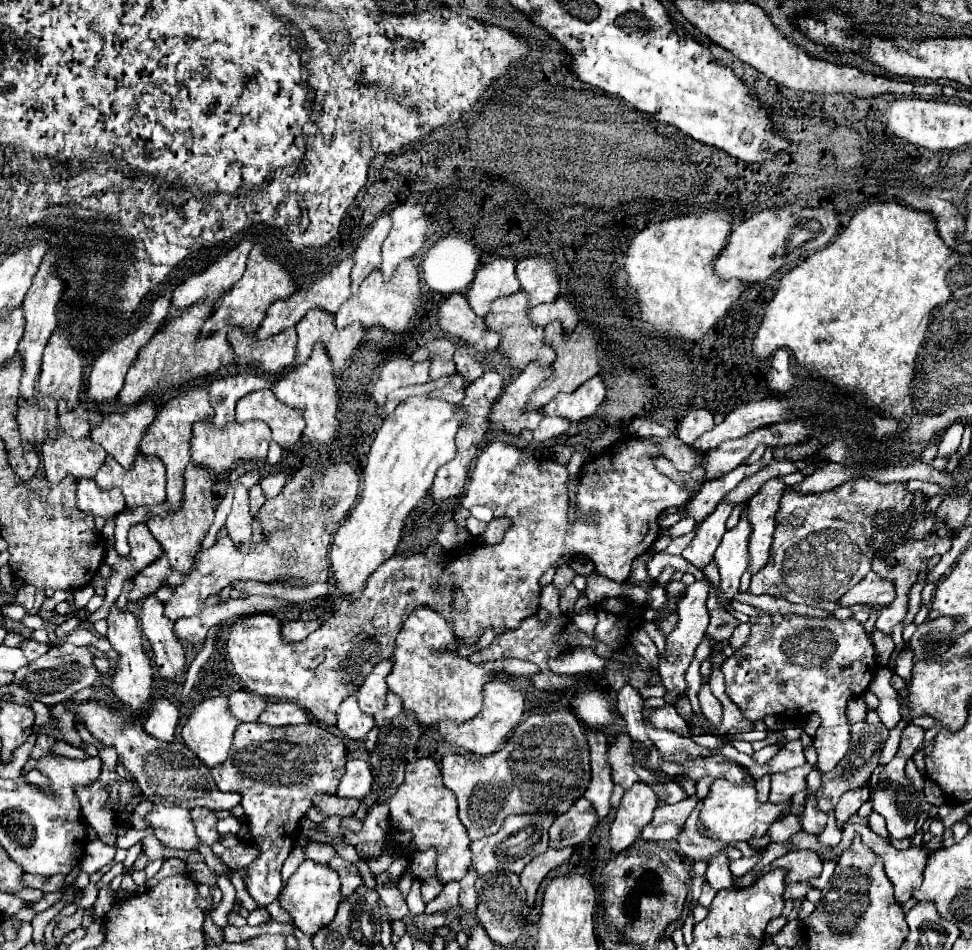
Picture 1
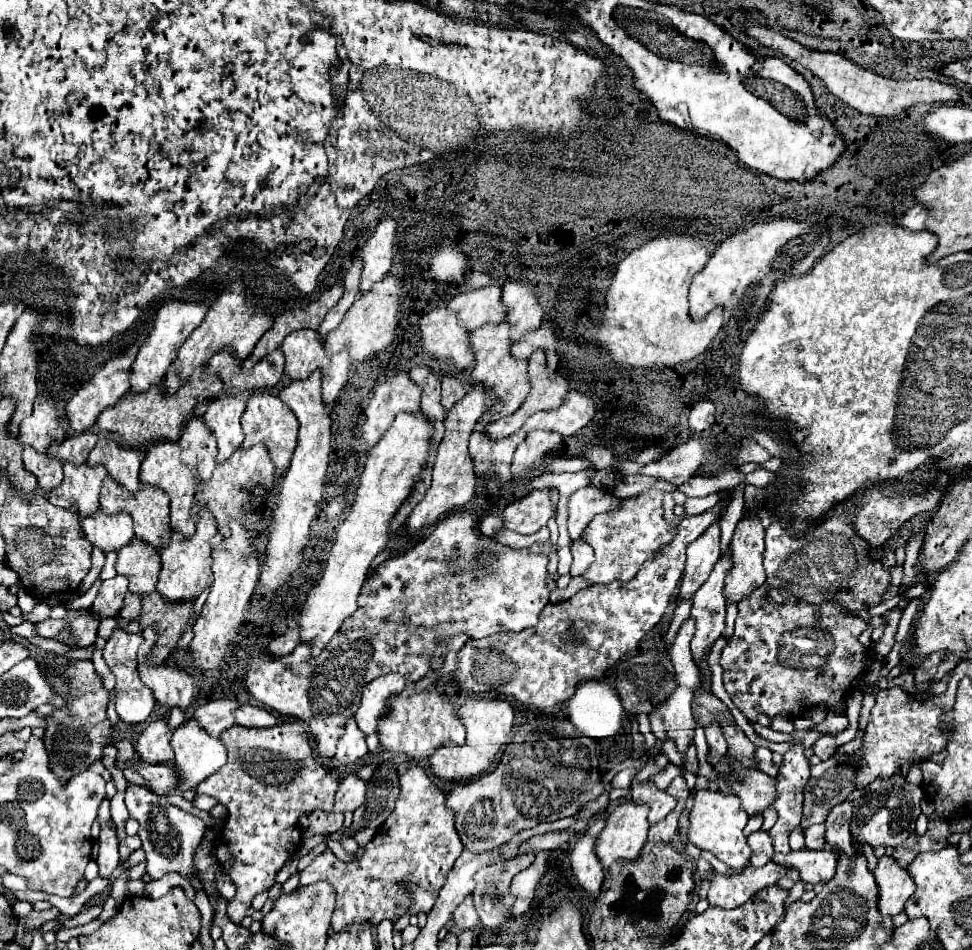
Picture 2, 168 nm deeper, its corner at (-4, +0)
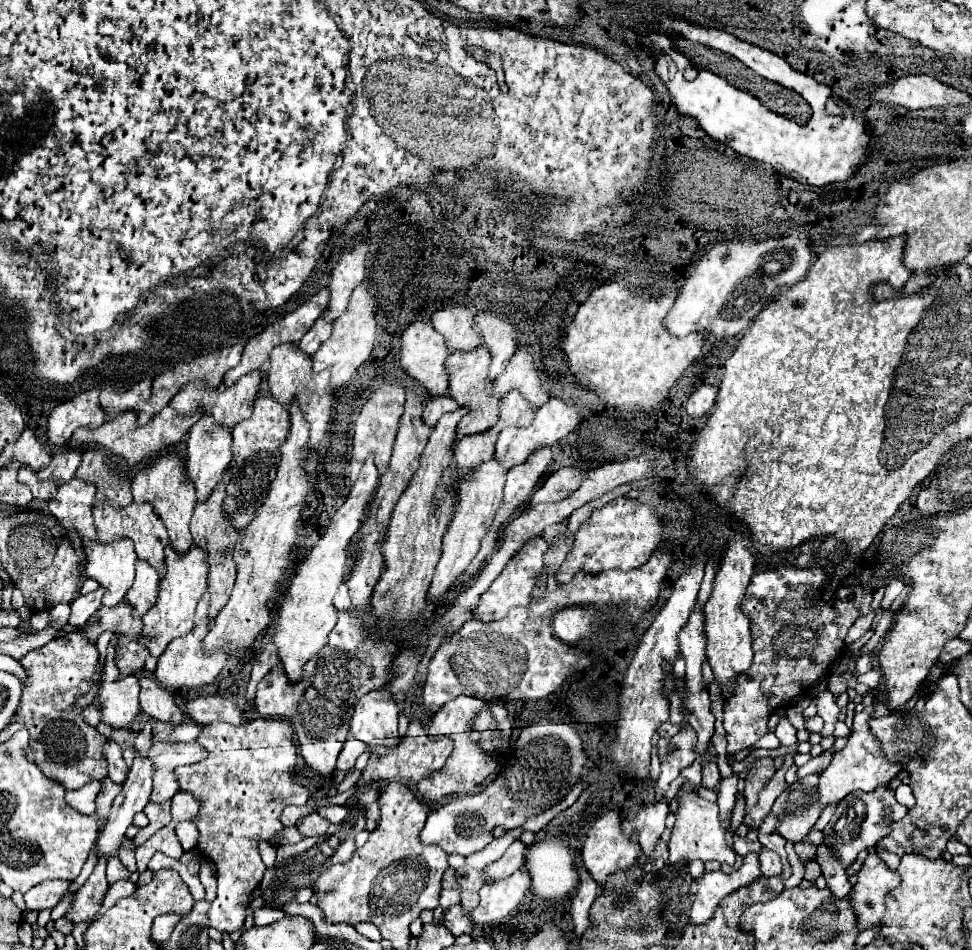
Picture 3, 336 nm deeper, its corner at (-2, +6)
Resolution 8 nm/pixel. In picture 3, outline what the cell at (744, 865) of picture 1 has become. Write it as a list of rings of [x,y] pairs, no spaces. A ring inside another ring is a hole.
[[[868,854],[858,872],[858,882],[850,890],[858,930],[876,928],[884,916],[886,894],[900,884],[900,876],[884,866],[876,854]]]

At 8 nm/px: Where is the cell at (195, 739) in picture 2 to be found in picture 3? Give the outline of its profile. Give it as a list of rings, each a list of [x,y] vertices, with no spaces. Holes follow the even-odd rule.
[[[156,742],[148,752],[148,760],[154,764],[150,802],[162,804],[178,792],[178,784],[174,784],[176,766],[194,764],[204,758],[206,758],[206,750],[198,742],[186,742],[186,744]]]

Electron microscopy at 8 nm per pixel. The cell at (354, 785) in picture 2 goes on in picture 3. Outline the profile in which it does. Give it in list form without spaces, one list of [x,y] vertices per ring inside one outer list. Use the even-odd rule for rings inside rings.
[[[328,804],[328,806],[318,808],[318,814],[320,814],[322,818],[326,818],[330,824],[338,824],[338,822],[342,822],[342,820],[346,818],[348,810],[346,810],[344,806],[334,806],[334,804]]]

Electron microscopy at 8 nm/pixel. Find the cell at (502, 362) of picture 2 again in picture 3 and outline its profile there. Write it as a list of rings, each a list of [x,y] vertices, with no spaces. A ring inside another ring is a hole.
[[[478,346],[470,352],[454,352],[446,358],[446,370],[448,370],[448,394],[458,402],[458,406],[468,408],[468,414],[458,422],[458,430],[456,430],[456,440],[462,440],[464,436],[470,434],[480,434],[486,432],[490,428],[494,428],[496,420],[498,420],[498,402],[500,398],[490,394],[486,396],[484,388],[486,388],[486,372],[490,366],[490,354],[486,352],[486,348]]]

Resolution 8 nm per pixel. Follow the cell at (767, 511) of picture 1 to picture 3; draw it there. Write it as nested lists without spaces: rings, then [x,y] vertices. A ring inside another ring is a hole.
[[[738,534],[734,540],[730,540],[730,546],[718,566],[712,594],[704,606],[704,618],[706,618],[706,656],[712,666],[712,674],[722,690],[722,700],[726,702],[736,686],[736,678],[746,672],[752,664],[752,638],[750,638],[750,624],[744,612],[740,610],[744,592],[750,584],[750,578],[754,574],[754,554],[746,546],[744,534]]]

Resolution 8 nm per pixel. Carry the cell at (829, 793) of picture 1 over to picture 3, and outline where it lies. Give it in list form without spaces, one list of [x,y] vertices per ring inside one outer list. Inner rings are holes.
[[[818,774],[800,778],[796,784],[788,786],[772,806],[772,814],[780,820],[776,832],[794,844],[802,842],[820,818],[822,806],[818,804],[816,784]]]

